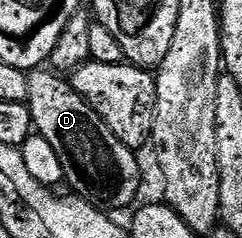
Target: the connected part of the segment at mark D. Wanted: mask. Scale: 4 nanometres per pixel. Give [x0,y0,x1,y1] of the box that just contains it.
[27,68,139,212]

